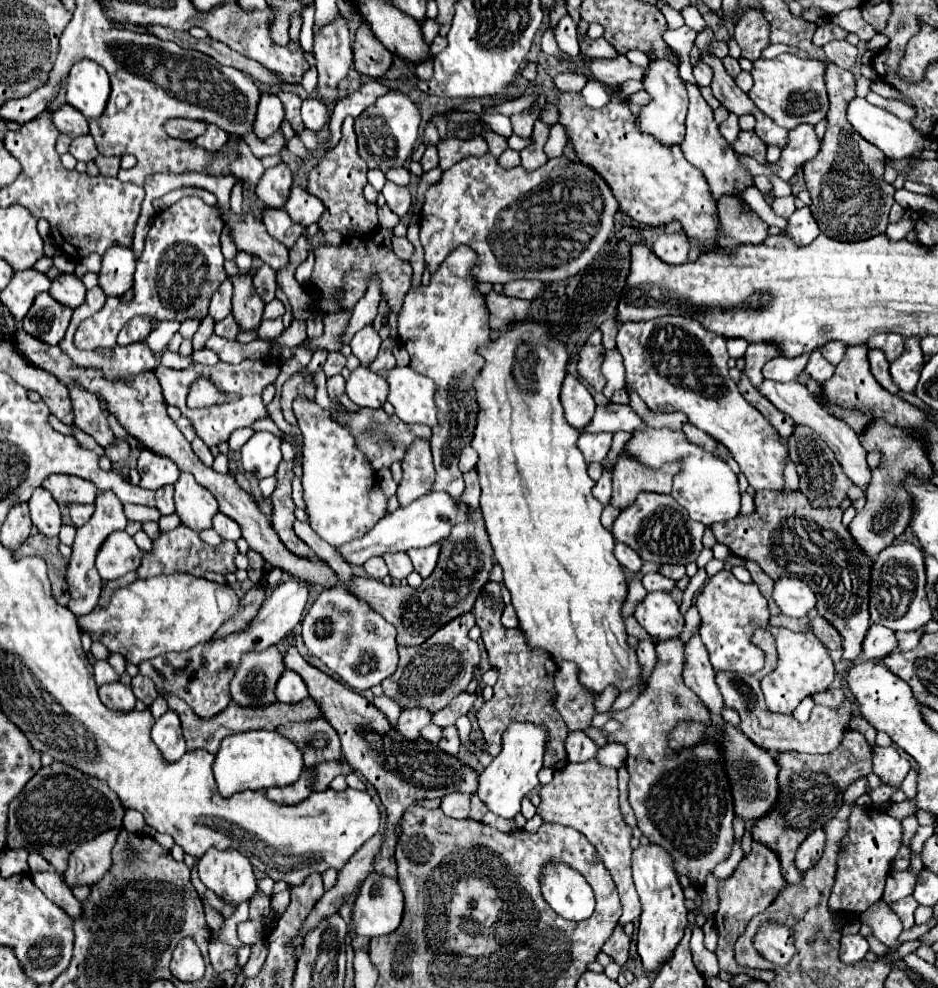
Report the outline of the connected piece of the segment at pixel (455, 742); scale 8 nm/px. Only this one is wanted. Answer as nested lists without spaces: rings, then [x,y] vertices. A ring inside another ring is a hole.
[[[455,724],[445,726],[445,728],[443,728],[443,736],[441,736],[441,740],[439,740],[439,748],[443,748],[445,752],[451,752],[453,756],[457,756],[459,746],[461,746],[461,742],[459,742],[459,732],[457,732]]]

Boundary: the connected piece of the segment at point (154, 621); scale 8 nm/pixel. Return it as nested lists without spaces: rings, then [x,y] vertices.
[[[159,574],[117,588],[107,606],[95,606],[91,614],[79,618],[79,630],[91,636],[91,654],[95,660],[107,660],[109,652],[117,652],[127,662],[139,666],[155,656],[185,652],[197,644],[209,642],[219,626],[237,612],[237,608],[239,596],[227,584],[187,574]]]

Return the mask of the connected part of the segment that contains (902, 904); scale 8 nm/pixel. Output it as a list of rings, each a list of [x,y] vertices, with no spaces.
[[[907,896],[907,898],[897,900],[897,902],[891,904],[891,910],[899,916],[899,920],[903,922],[903,928],[905,928],[905,930],[909,930],[909,928],[915,924],[915,922],[913,922],[913,912],[915,912],[917,906],[919,906],[919,904],[917,904],[917,900],[915,900],[913,896]]]

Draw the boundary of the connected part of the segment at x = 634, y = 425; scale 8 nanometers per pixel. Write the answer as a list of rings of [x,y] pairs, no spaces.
[[[607,404],[599,406],[591,424],[583,432],[635,432],[643,426],[643,418],[631,408],[631,406],[621,406],[621,404]]]

